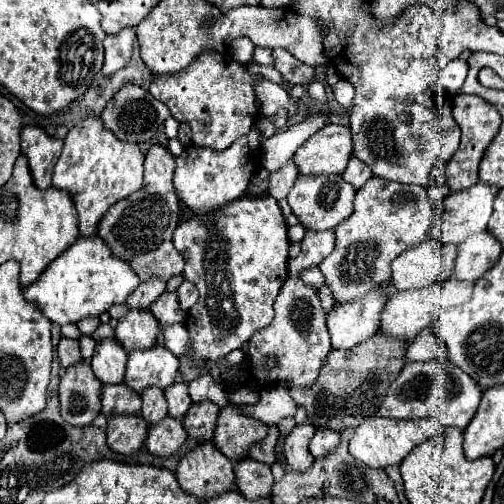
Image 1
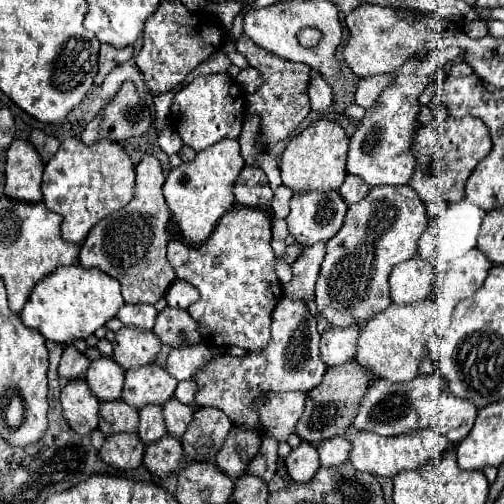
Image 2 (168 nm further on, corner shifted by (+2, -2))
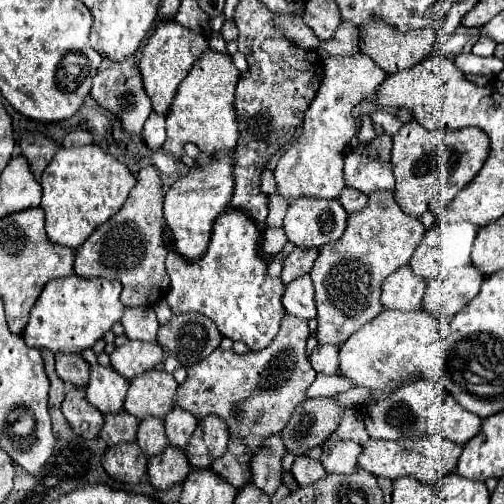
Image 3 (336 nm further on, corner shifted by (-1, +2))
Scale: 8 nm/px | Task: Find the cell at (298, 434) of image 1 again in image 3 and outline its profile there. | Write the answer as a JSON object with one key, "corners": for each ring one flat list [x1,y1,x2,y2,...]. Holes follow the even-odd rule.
{"corners":[[298,456,292,464,292,476,296,478,296,482,300,486,306,486,306,484,322,480,326,476,326,470,320,464,320,460,312,460,308,456]]}

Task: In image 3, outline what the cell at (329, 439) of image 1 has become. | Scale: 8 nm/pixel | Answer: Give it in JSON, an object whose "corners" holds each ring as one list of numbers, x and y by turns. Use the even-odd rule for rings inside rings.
{"corners":[[330,436,322,444,322,466,328,474,352,474,358,468,358,456,362,452,362,446,352,440,340,440,336,436]]}

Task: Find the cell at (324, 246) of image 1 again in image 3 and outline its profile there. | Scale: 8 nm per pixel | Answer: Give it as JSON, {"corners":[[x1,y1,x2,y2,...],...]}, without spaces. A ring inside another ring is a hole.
{"corners":[[304,274,286,286,284,306,290,316,302,318,302,320,316,318,316,304,314,304,314,292,310,284,310,274]]}

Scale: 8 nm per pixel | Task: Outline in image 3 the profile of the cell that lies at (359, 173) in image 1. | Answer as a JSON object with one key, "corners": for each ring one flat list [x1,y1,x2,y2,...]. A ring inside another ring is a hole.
{"corners":[[344,188,338,202,344,206,344,210,348,214,354,214,354,212,360,212,366,206,368,196,362,196,362,192,354,192,354,188]]}

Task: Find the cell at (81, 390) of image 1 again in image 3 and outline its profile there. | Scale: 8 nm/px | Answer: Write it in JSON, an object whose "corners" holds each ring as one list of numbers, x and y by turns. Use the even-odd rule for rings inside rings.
{"corners":[[72,388,64,402,62,402,62,412,70,424,70,428,74,428,74,432,82,438,98,438,100,428,104,424,104,416,102,412,98,412,96,408,90,408,90,404,86,404,86,396,84,396,84,388]]}

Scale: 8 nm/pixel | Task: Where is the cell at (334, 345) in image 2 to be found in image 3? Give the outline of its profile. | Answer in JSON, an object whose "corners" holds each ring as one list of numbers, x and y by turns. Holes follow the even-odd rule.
{"corners":[[324,344,318,346,312,356,310,356,310,364,318,374,336,374,338,372,338,348,334,348,334,344]]}

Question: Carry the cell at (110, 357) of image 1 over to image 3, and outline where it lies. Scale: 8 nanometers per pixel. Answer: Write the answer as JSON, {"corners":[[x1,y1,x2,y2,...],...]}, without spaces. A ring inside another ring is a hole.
{"corners":[[100,364,90,368,90,382,86,386,86,400,102,414,118,414,124,410,124,396,128,392,128,380,112,368]]}

